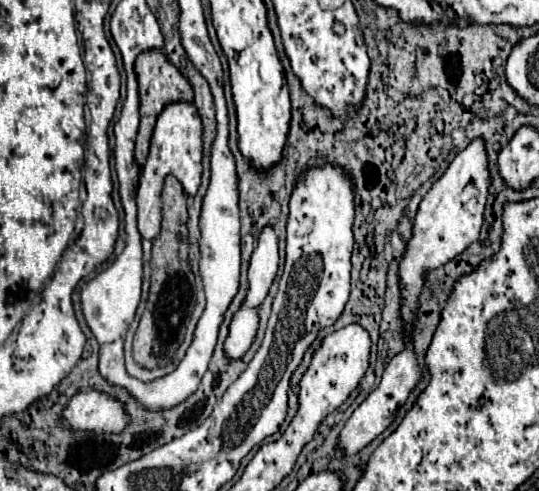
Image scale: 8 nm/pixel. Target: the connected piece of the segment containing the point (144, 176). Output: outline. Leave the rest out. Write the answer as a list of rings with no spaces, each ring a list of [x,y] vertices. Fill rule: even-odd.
[[[192,102],[168,104],[158,116],[158,122],[152,134],[150,154],[148,154],[146,164],[142,166],[140,186],[138,186],[138,196],[136,196],[138,230],[148,240],[154,240],[160,232],[160,216],[162,216],[160,192],[162,192],[164,178],[168,174],[174,174],[176,178],[180,178],[180,182],[184,184],[184,192],[188,196],[194,196],[200,184],[200,176],[202,176],[202,120]]]

